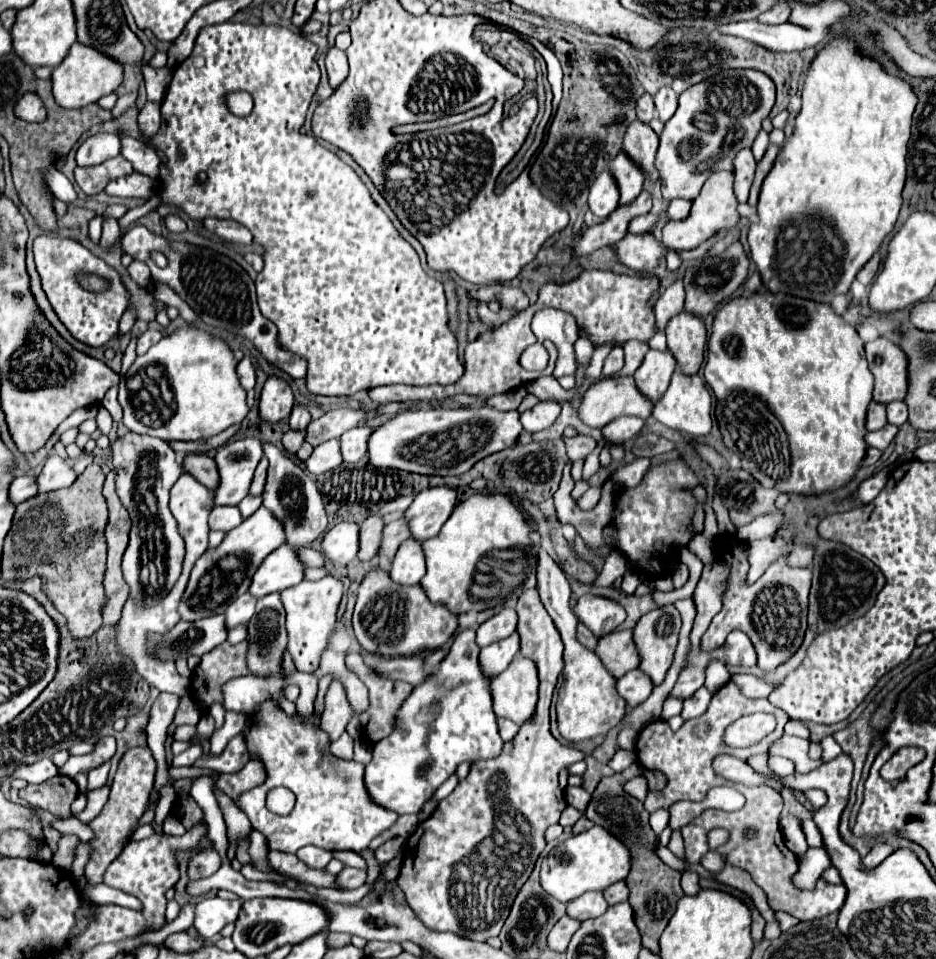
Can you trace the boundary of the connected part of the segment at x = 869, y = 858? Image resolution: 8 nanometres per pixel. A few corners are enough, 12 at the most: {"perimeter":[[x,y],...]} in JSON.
{"perimeter":[[877,844],[863,858],[869,868],[879,866],[891,852],[893,846]]}

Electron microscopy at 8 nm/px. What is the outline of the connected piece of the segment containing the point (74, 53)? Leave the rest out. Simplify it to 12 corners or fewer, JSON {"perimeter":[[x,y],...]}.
{"perimeter":[[75,42],[53,70],[59,106],[83,108],[117,90],[123,66]]}

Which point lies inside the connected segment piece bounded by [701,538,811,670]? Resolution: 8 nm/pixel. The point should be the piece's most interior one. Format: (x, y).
(773, 611)

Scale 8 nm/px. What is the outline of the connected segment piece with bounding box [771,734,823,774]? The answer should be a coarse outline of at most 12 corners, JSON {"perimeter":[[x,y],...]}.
{"perimeter":[[783,734],[771,746],[807,774],[823,764],[807,756],[809,740]]}

